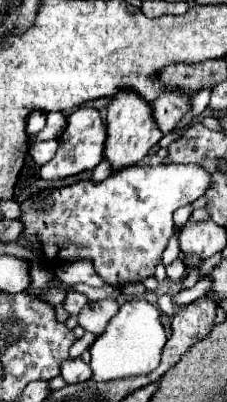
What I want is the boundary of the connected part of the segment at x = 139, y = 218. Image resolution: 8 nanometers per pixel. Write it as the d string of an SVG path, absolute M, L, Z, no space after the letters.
M132 165L114 171L102 183L92 183L90 179L78 181L74 185L58 187L58 189L44 189L36 195L28 197L20 203L20 217L22 223L22 237L38 237L40 253L46 261L62 265L66 261L88 259L94 263L96 273L112 287L120 287L124 283L140 283L146 277L154 275L156 265L162 261L162 251L166 249L168 239L174 233L172 213L202 197L202 193L210 185L210 175L206 169L198 165Z

